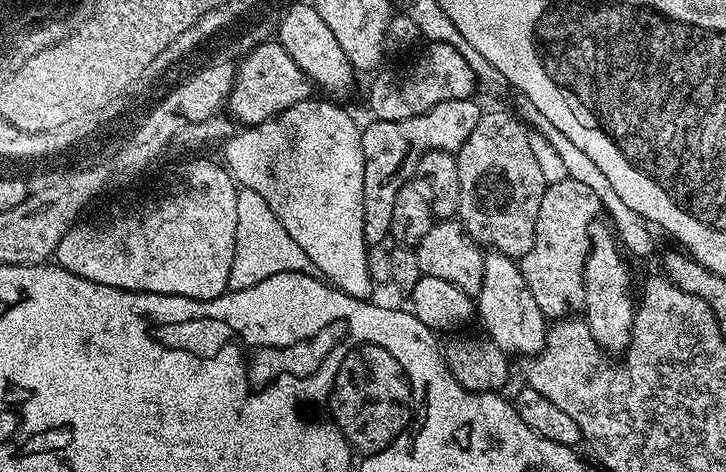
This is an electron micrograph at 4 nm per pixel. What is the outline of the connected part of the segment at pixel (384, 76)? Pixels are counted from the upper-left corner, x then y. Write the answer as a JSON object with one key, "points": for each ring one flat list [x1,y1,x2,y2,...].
{"points":[[429,43,426,47,414,62,394,70,383,69,372,78,368,104,375,119,401,121,425,113,440,102,467,100,475,95,476,76,456,47,449,43]]}

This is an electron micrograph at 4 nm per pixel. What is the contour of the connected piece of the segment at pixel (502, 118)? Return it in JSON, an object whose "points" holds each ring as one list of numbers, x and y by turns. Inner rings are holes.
{"points":[[485,111,470,138,455,153,458,182,462,186,460,223,477,244,513,258,525,256,532,249,538,206,542,206,546,187,531,149,532,136,521,124,508,112]]}

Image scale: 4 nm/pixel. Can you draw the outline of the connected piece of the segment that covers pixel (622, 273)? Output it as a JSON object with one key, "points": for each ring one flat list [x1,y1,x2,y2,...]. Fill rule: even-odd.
{"points":[[598,222,593,225,592,246,588,249,588,257,584,263,584,302,582,305,583,319,588,321,590,326,590,334,594,338,594,342,598,342,598,346,605,354,623,354,628,349,632,341,632,323,636,317,634,307,634,296,632,300,632,276,628,273,628,264,625,253,622,251,622,245,616,234,604,222]]}

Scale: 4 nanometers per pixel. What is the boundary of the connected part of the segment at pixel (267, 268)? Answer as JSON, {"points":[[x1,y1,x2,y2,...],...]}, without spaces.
{"points":[[240,188,236,193,238,198,238,220,233,240,233,262,230,266,228,287,233,292,242,290,246,286,254,286,270,274,283,272,308,272,312,268,310,258,302,251,302,246,286,234,282,222,270,210,266,198,249,188]]}

